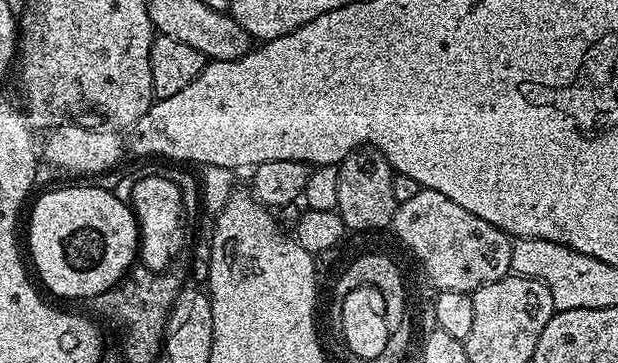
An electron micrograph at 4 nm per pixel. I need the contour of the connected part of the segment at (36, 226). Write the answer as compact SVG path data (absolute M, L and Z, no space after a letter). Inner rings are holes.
M58 188L55 192L44 193L35 202L34 209L30 212L28 256L36 276L38 271L38 276L42 279L41 287L51 297L96 296L117 284L130 271L139 255L139 226L133 208L123 200L113 196L106 188Z

